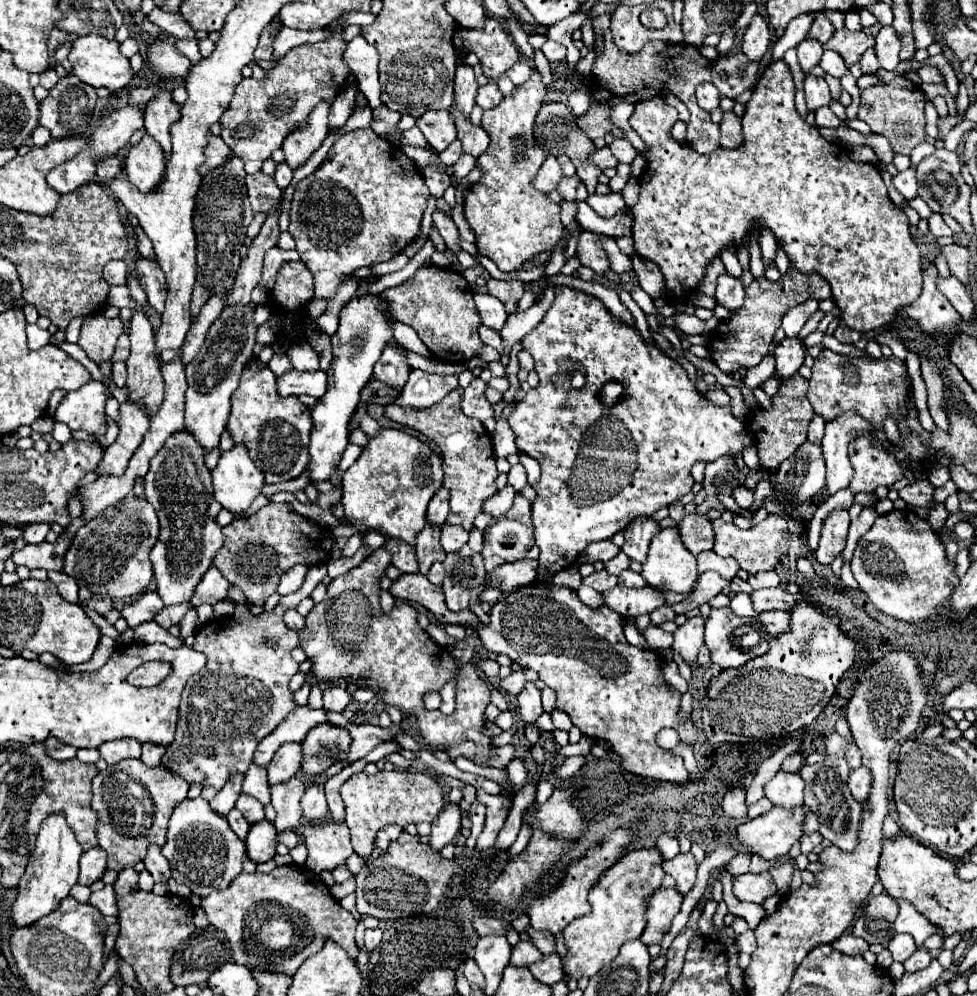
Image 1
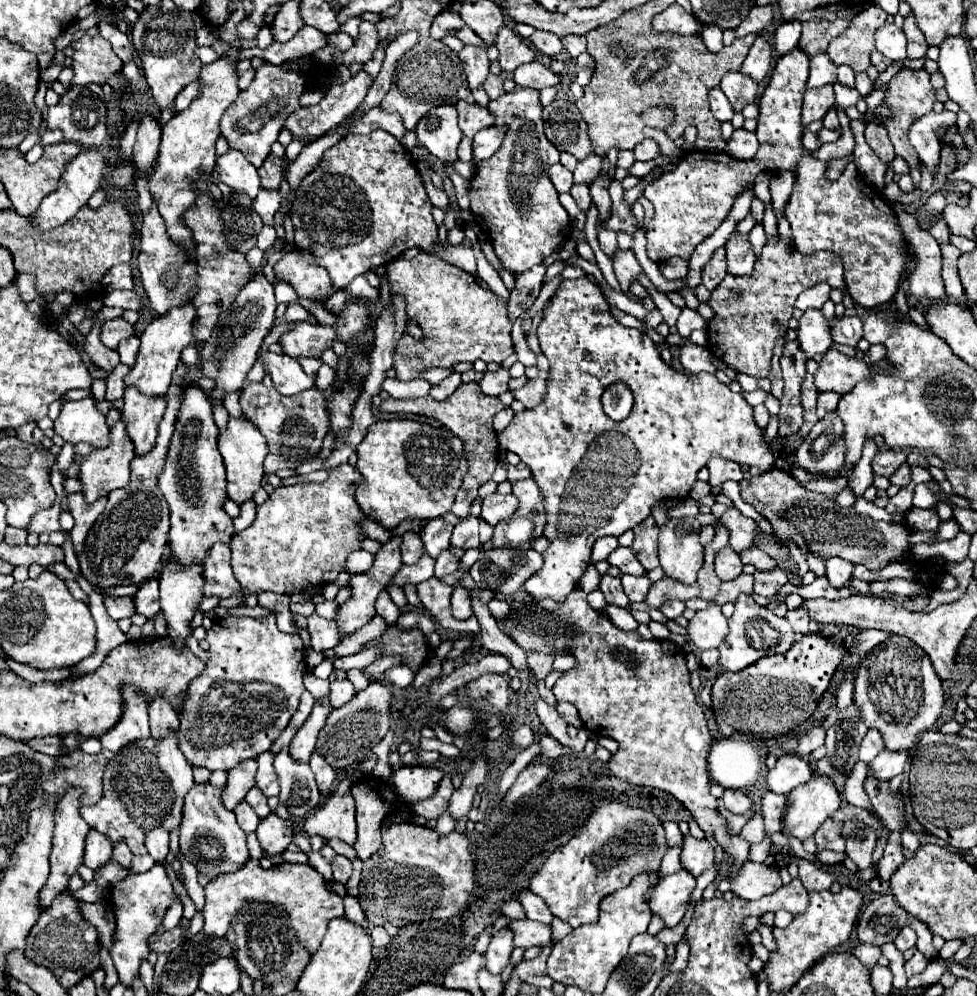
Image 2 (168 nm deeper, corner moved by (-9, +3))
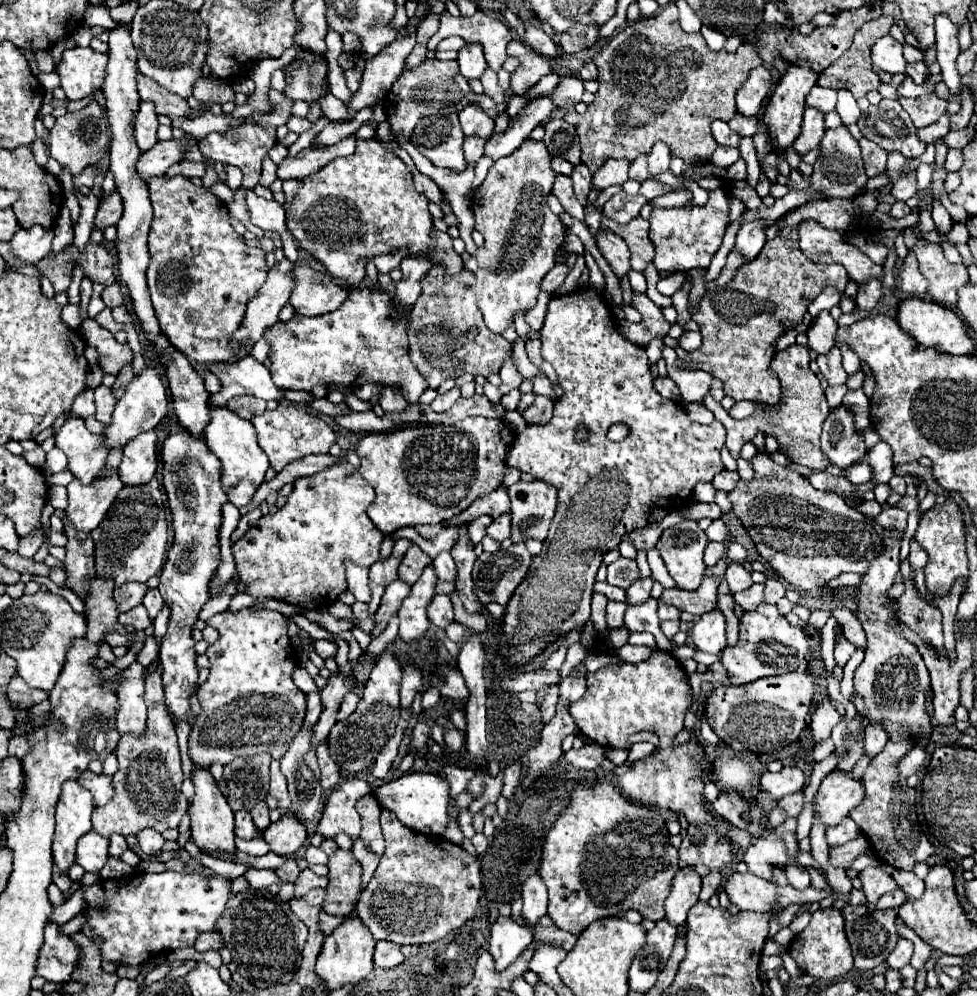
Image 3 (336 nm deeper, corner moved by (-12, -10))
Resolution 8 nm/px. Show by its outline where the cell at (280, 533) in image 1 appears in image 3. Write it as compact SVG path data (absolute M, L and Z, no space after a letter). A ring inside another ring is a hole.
M340 460L338 464L328 466L312 476L298 478L292 486L294 490L284 508L280 508L274 516L268 514L260 518L240 540L232 544L236 572L238 578L248 586L246 592L254 598L276 598L304 610L326 610L348 588L344 560L350 560L358 566L372 566L380 558L384 534L370 522L366 514L366 508L374 502L374 488L366 480L358 478L358 470L348 464L348 460Z

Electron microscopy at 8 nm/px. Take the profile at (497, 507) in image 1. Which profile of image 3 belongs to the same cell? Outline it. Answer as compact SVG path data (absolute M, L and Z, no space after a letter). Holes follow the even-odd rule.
M502 514L500 518L496 518L490 526L488 526L488 536L502 542L506 538L510 538L510 514Z

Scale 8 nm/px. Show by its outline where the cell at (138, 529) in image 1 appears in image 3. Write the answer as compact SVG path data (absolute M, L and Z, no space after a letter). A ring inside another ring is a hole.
M152 478L146 486L124 486L102 524L90 536L96 546L96 572L114 578L116 586L146 582L160 574L168 546L168 520L158 478Z

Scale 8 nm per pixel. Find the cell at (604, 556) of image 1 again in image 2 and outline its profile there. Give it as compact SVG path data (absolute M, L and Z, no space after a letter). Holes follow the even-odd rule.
M603 537L603 539L597 539L595 545L593 545L593 553L591 553L591 563L597 563L597 561L605 561L615 549L619 547L617 539L615 537Z

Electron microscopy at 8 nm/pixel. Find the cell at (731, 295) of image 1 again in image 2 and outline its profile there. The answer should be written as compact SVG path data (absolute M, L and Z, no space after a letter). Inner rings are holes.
M731 235L727 245L725 245L725 251L727 251L727 271L735 277L747 277L751 275L753 271L753 265L755 265L755 253L751 249L751 243L749 239L745 237L739 237L739 235Z

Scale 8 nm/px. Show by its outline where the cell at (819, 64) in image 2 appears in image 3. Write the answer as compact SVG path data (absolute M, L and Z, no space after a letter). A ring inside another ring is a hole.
M814 86L810 90L810 94L806 96L806 106L816 108L822 114L828 114L834 110L836 106L836 92L830 88L822 88L822 86Z

